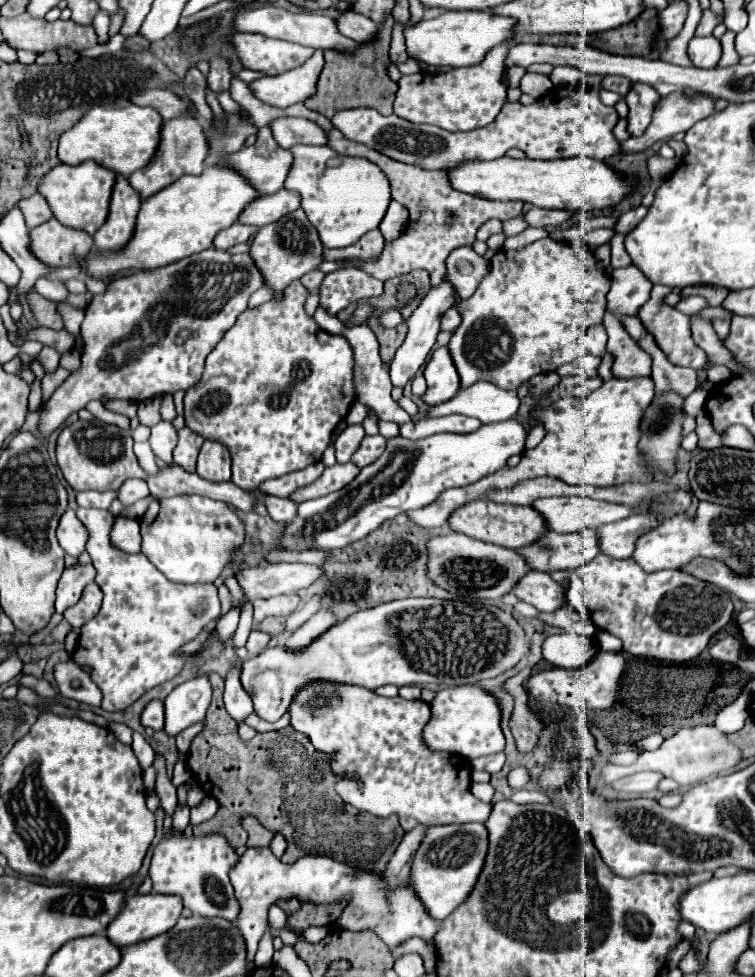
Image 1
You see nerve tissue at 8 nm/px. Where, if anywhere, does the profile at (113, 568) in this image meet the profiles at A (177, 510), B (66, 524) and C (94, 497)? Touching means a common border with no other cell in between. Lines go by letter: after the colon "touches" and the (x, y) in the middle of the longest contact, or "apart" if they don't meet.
A: touches (167, 578)
B: touches (85, 526)
C: touches (93, 507)

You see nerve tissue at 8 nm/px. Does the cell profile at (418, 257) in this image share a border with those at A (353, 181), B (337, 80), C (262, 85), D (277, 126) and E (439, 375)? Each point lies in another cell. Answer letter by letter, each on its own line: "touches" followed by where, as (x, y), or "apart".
A: touches (371, 162)
B: touches (317, 111)
C: touches (270, 104)
D: touches (305, 118)
E: apart

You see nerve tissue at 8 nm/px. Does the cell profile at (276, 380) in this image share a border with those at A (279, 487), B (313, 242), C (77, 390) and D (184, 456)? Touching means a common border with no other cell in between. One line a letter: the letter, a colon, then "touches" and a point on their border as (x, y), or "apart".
A: touches (287, 473)
B: touches (285, 289)
C: touches (213, 349)
D: touches (194, 432)

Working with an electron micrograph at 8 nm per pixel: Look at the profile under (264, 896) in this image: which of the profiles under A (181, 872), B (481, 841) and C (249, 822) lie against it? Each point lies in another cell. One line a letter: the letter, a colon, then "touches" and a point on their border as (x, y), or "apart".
A: touches (233, 890)
B: touches (419, 898)
C: touches (258, 847)

